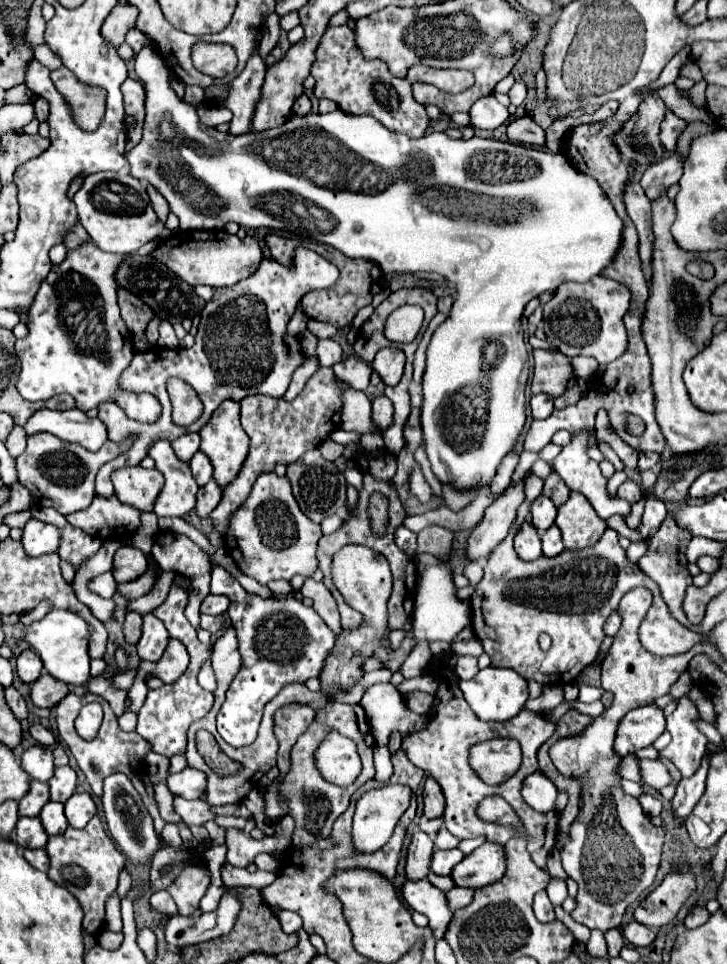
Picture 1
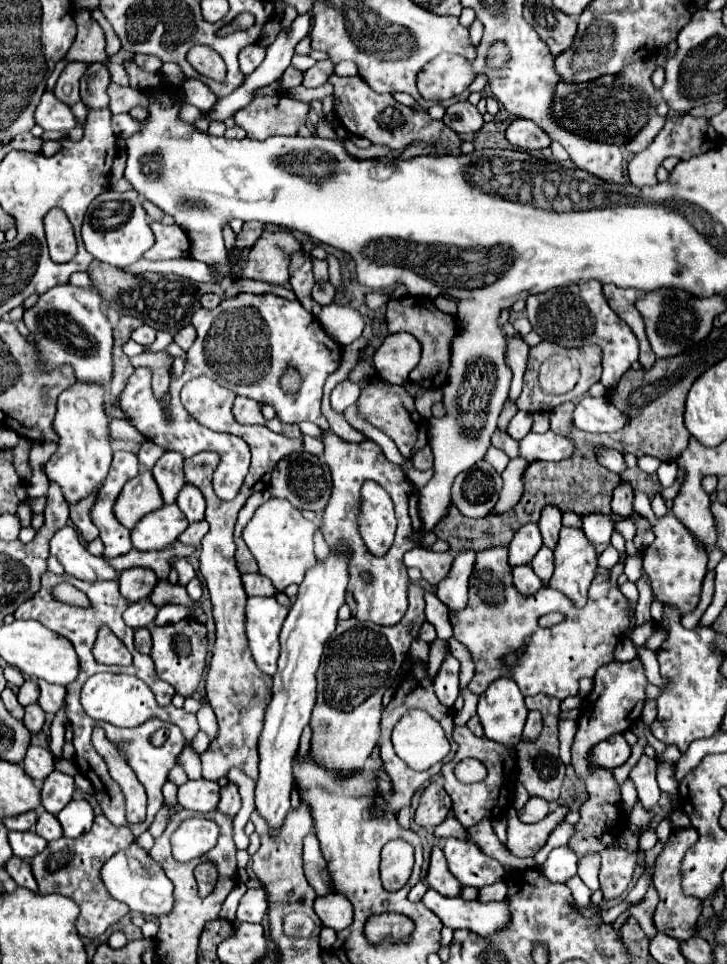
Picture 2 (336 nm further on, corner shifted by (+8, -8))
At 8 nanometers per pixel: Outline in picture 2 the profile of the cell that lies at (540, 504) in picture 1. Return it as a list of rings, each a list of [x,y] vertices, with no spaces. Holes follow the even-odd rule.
[[[525,524],[519,530],[519,534],[515,534],[515,540],[511,540],[511,544],[509,544],[509,564],[513,568],[521,566],[521,564],[529,564],[541,546],[543,546],[543,542],[541,542],[541,534],[539,534],[539,526]]]

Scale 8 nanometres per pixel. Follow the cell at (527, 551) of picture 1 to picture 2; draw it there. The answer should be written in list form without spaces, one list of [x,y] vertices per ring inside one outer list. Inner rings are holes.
[[[531,566],[515,568],[513,570],[513,584],[521,596],[533,596],[543,586],[543,582],[535,576],[535,572],[531,572]]]

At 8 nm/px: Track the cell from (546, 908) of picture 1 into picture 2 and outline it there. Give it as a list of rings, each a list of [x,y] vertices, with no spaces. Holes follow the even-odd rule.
[[[569,846],[551,850],[547,862],[543,864],[543,874],[547,874],[551,882],[565,882],[577,874],[577,854]]]

